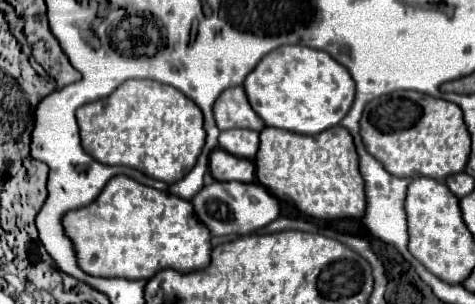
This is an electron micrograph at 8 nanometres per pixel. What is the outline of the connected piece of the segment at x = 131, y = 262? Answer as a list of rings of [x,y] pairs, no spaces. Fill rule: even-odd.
[[[127,175],[113,177],[99,199],[95,199],[85,209],[75,209],[63,217],[63,227],[67,229],[81,269],[95,277],[125,277],[125,279],[149,279],[151,275],[159,273],[161,269],[175,269],[175,271],[191,271],[191,269],[205,269],[211,263],[211,231],[195,217],[193,203],[181,199],[177,195],[147,187],[137,183]]]

